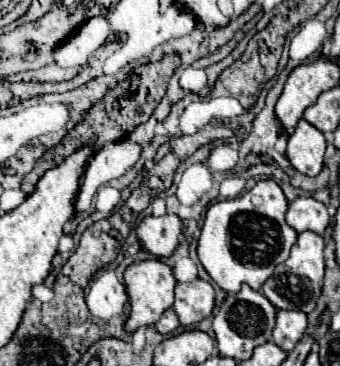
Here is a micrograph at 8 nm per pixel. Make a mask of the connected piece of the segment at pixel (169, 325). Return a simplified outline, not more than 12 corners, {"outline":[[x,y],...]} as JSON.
{"outline":[[166,309],[156,329],[168,335],[180,323],[172,309]]}

